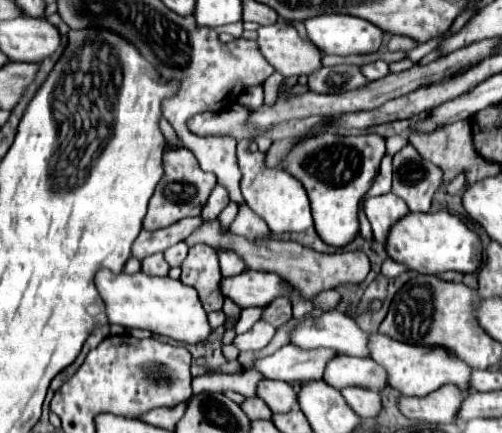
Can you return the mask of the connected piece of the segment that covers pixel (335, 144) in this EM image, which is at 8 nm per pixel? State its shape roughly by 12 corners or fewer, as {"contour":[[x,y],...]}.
{"contour":[[334,131],[300,141],[284,169],[308,191],[332,247],[360,233],[360,201],[386,147]]}

